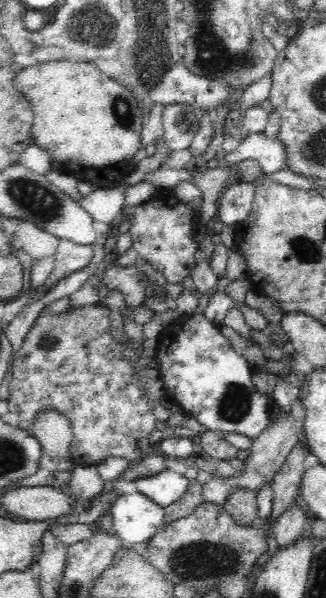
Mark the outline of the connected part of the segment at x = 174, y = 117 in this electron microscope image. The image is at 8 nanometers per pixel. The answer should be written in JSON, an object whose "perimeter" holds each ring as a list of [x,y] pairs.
{"perimeter":[[[174,104],[163,108],[165,144],[174,151],[189,149],[200,127],[203,111],[188,104]]]}

